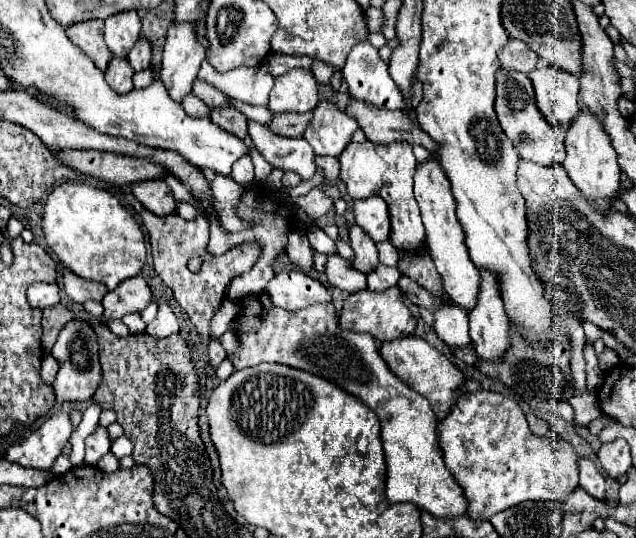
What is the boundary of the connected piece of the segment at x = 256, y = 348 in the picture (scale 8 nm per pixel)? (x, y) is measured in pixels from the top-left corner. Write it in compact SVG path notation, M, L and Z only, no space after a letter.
M266 292L250 294L238 302L234 334L240 344L238 352L228 356L234 370L262 362L286 364L336 384L376 412L386 460L386 498L390 502L410 502L436 518L466 514L462 488L454 482L454 476L442 462L436 434L438 420L430 410L430 404L388 370L378 352L378 344L370 334L340 328L338 312L332 302L288 312L274 306Z

